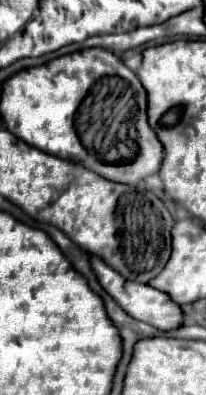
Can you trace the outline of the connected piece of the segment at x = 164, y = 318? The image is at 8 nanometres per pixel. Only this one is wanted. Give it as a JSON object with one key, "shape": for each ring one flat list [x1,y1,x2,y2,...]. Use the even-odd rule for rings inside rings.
{"shape":[[90,255,90,267,92,271,98,275,98,283,102,285,102,289,134,319,138,321,144,321,144,323,150,323,154,325,156,329,160,331,170,331,174,327,180,327,182,323,182,311,176,303,170,301,170,297,150,285,144,285,144,283,130,283,128,279,124,279,122,275,118,275,118,271,114,271,112,267,108,267,100,257,96,255]]}

